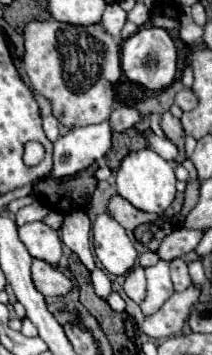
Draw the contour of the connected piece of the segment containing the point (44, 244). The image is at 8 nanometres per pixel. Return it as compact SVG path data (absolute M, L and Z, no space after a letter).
M36 221L36 223L26 223L24 227L20 227L18 235L32 257L44 259L50 265L58 265L62 257L62 249L60 249L60 237L54 229L50 229L42 221Z

